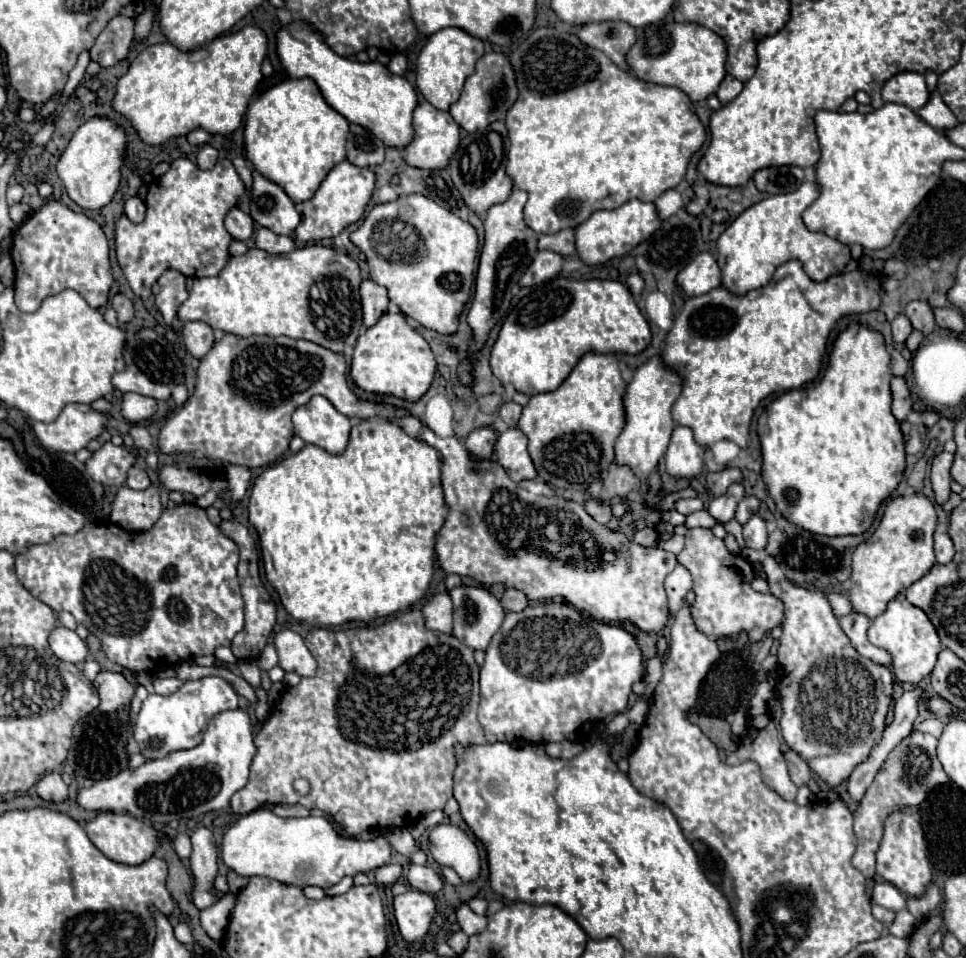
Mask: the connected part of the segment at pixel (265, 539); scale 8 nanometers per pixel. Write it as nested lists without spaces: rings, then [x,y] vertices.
[[[362,420],[360,424],[352,426],[350,442],[342,454],[330,454],[314,444],[306,444],[300,452],[290,454],[282,458],[280,462],[268,466],[262,470],[260,476],[254,478],[250,486],[250,506],[248,506],[248,518],[250,524],[256,528],[260,536],[260,548],[262,554],[272,558],[274,574],[266,574],[268,582],[276,588],[286,612],[302,622],[308,622],[312,626],[340,626],[350,620],[364,620],[370,622],[374,618],[382,618],[400,610],[406,610],[410,604],[424,598],[428,584],[434,574],[434,544],[436,534],[444,526],[446,520],[446,500],[442,494],[442,482],[440,482],[440,456],[438,452],[428,446],[426,442],[420,442],[412,436],[408,436],[398,424],[392,422],[378,422],[370,424],[368,420]]]

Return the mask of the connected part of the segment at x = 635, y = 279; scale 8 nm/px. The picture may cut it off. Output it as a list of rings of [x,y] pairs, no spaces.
[[[634,272],[634,274],[630,274],[630,276],[628,276],[626,284],[628,284],[630,292],[638,298],[638,296],[640,296],[640,292],[642,292],[642,288],[644,288],[644,280],[642,280],[642,276],[640,276],[638,272]]]

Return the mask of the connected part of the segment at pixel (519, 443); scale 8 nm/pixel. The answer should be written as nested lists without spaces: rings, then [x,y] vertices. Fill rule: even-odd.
[[[508,428],[506,432],[502,432],[494,446],[494,452],[500,466],[514,482],[536,478],[534,464],[526,450],[526,436],[520,428]]]

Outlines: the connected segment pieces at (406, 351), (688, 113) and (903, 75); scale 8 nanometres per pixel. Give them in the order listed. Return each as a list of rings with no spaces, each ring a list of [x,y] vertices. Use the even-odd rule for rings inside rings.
[[[386,312],[380,320],[366,328],[354,346],[350,376],[366,392],[388,394],[406,400],[418,400],[430,388],[436,372],[436,360],[428,342],[406,324],[402,314]]]
[[[536,28],[510,54],[510,62],[512,62],[512,66],[516,70],[516,76],[518,76],[520,96],[518,96],[516,104],[506,114],[506,128],[508,128],[508,136],[510,136],[506,172],[508,172],[508,176],[512,176],[516,188],[522,188],[522,190],[528,192],[528,202],[524,206],[524,220],[536,234],[554,234],[562,228],[580,226],[596,210],[614,210],[614,208],[626,204],[628,200],[632,200],[632,198],[640,198],[644,202],[654,202],[660,194],[664,194],[670,188],[676,188],[682,182],[692,154],[698,152],[702,148],[702,144],[706,142],[706,128],[702,126],[698,114],[692,110],[690,98],[686,98],[686,94],[682,94],[682,90],[674,88],[674,86],[644,82],[644,80],[624,72],[622,68],[614,66],[614,62],[610,62],[604,52],[582,44],[570,32],[556,30],[556,28]]]
[[[900,72],[892,76],[882,88],[884,102],[906,104],[912,110],[920,110],[930,100],[926,80],[918,72]]]

